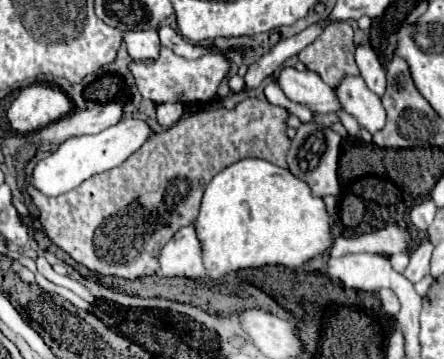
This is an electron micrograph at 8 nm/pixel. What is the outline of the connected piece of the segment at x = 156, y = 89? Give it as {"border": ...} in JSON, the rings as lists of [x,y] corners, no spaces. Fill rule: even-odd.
{"border":[[[162,47],[156,61],[132,61],[128,65],[134,75],[136,87],[142,97],[152,99],[154,103],[210,103],[216,99],[220,83],[230,71],[230,59],[220,53],[206,53],[194,61],[188,61],[176,55],[172,49]]]}

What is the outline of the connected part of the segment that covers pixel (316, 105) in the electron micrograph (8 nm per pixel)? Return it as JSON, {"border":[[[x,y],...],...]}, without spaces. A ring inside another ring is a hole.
{"border":[[[286,67],[280,71],[278,85],[290,101],[302,103],[314,113],[336,113],[342,109],[336,89],[326,85],[314,71],[296,71],[294,67]]]}

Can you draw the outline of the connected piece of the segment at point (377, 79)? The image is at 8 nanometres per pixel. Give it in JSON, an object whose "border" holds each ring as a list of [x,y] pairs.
{"border":[[[360,45],[356,49],[356,63],[358,63],[360,75],[366,81],[368,89],[382,97],[386,91],[386,71],[380,65],[374,49],[370,45]]]}

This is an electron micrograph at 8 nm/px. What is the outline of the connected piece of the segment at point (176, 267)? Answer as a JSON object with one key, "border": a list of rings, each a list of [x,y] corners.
{"border":[[[194,227],[180,229],[180,233],[176,233],[176,237],[164,245],[160,253],[160,275],[186,279],[206,277],[200,257],[200,241],[196,241]]]}

